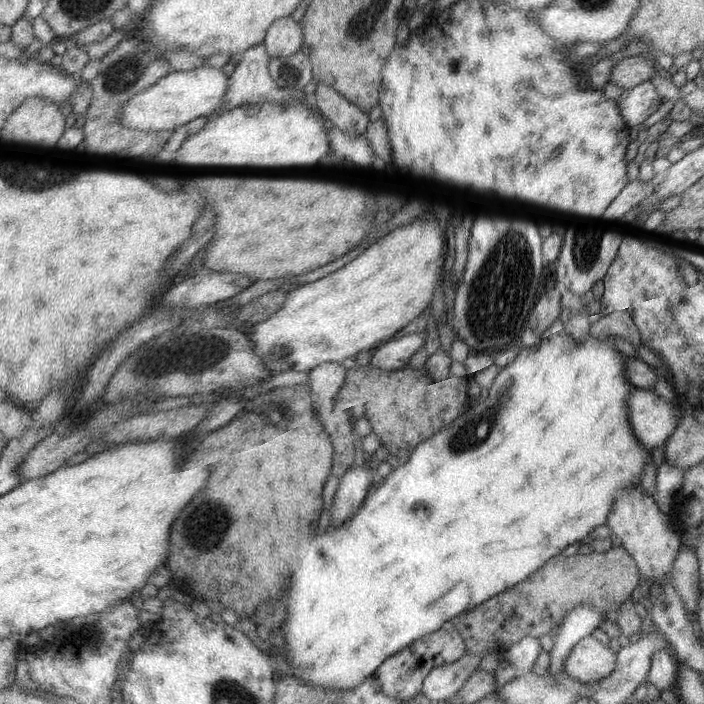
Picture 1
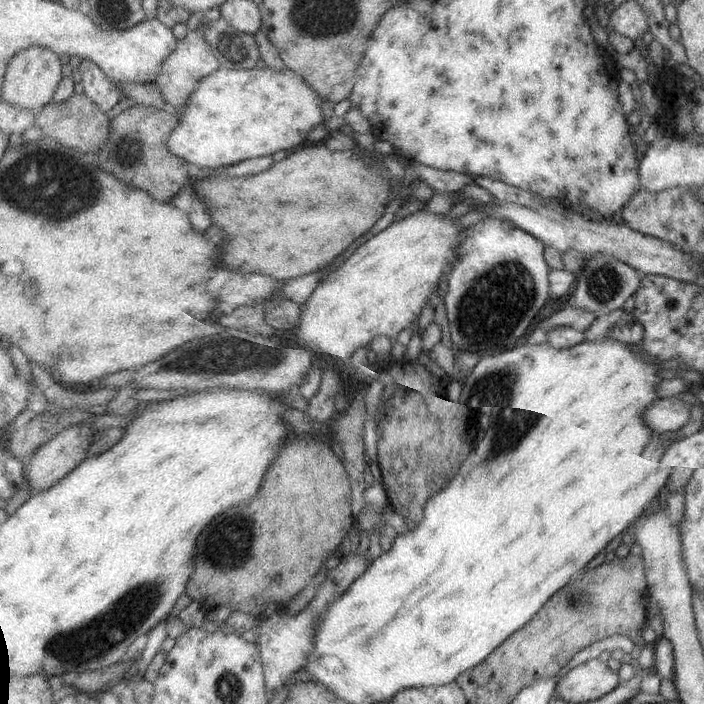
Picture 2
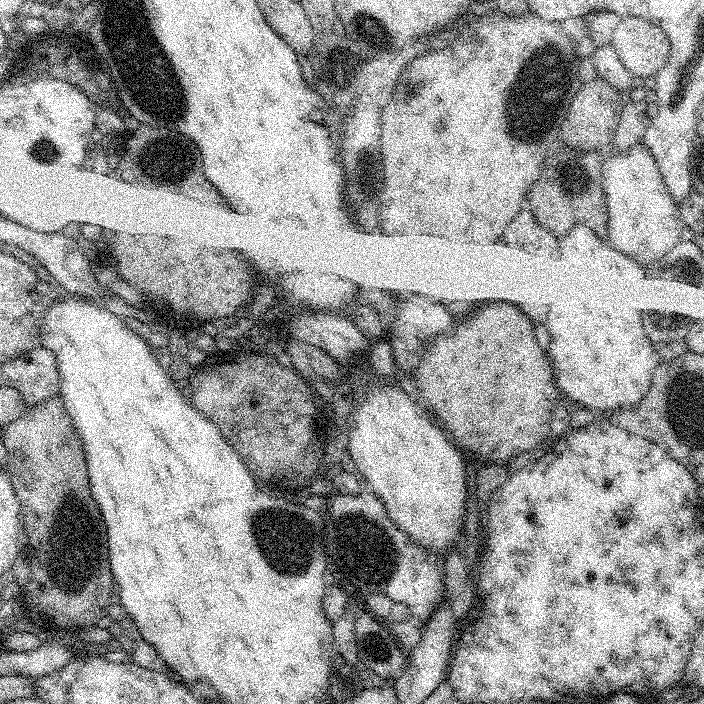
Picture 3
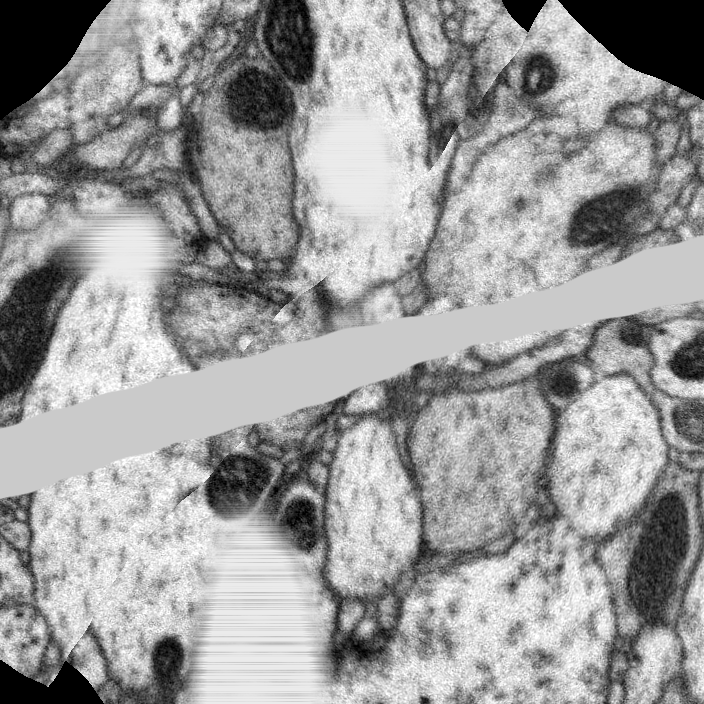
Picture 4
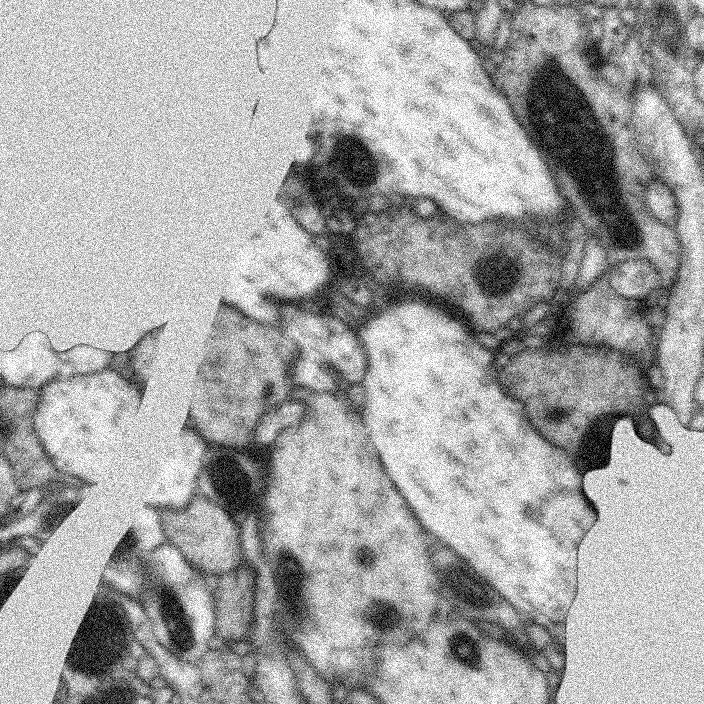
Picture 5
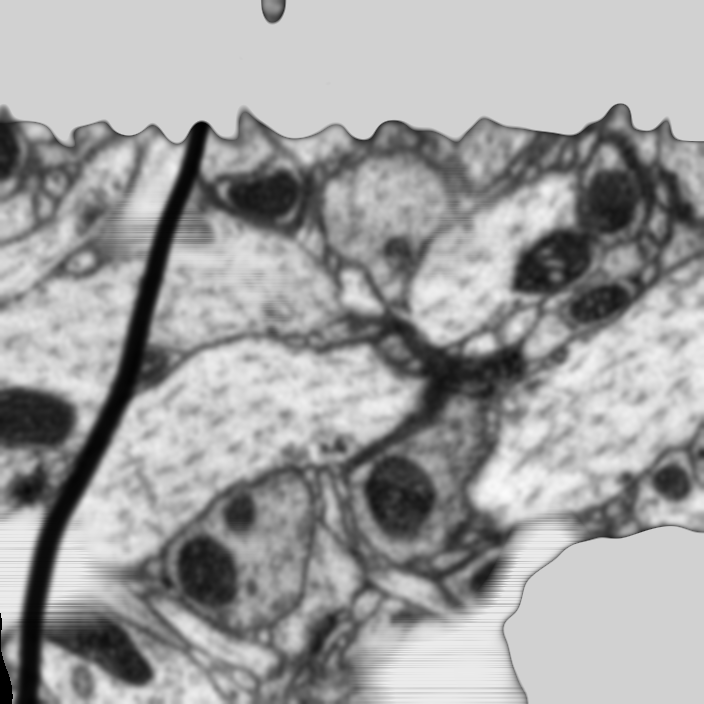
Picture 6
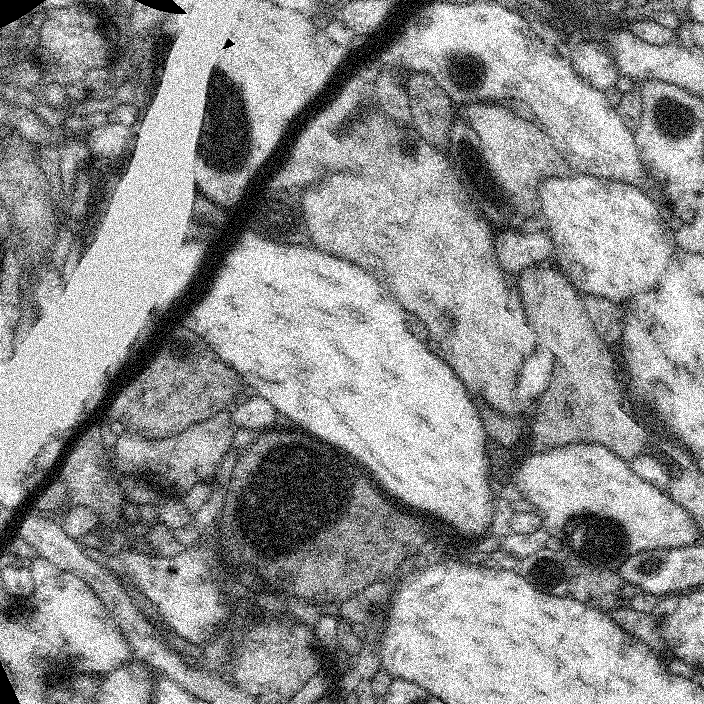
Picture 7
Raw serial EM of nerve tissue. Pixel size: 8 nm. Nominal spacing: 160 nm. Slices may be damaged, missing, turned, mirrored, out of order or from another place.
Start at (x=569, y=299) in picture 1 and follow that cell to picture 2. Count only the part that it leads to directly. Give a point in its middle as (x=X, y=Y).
(x=618, y=325)

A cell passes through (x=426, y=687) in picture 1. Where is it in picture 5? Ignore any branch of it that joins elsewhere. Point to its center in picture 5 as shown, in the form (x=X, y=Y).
(x=659, y=199)

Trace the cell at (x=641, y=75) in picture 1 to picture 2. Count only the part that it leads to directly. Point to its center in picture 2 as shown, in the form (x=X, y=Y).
(x=628, y=18)

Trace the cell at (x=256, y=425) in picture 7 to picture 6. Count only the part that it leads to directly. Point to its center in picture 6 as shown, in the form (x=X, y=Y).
(x=333, y=517)

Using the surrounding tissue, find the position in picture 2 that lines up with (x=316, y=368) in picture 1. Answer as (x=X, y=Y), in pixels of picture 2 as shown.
(x=359, y=395)

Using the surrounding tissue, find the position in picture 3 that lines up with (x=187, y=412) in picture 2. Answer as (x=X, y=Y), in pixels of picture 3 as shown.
(x=312, y=142)

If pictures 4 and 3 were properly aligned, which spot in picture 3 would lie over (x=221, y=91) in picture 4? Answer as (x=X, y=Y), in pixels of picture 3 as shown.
(x=123, y=171)

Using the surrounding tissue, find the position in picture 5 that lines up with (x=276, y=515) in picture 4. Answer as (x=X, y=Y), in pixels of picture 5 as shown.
(x=309, y=177)

